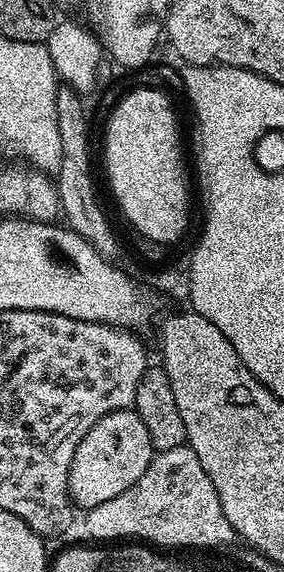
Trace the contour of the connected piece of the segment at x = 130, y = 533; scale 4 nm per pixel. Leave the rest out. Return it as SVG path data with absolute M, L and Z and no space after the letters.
M189 445L157 452L136 485L124 489L120 497L104 501L104 505L89 508L85 515L86 531L94 539L147 539L162 547L193 549L216 549L212 547L222 547L236 539L224 509L220 509L216 489Z

